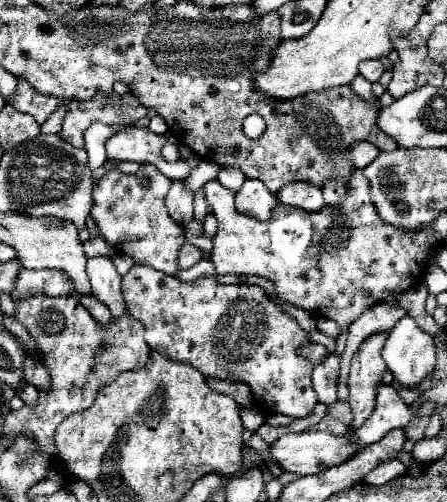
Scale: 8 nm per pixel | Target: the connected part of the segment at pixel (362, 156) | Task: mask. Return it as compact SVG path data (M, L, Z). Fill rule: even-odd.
M360 142L360 144L356 144L356 146L352 148L350 160L352 160L352 164L354 164L356 168L364 168L364 166L368 166L368 164L376 158L376 154L380 154L380 150L378 150L374 144L370 144L370 142Z

